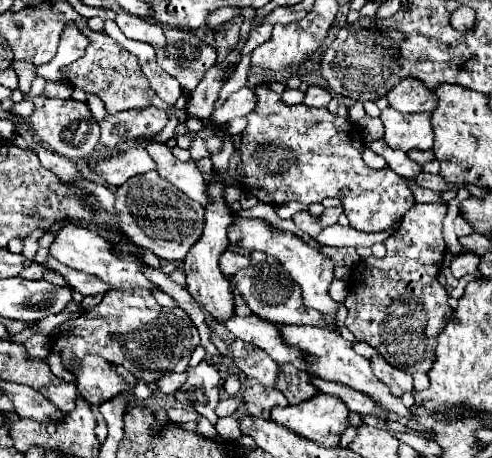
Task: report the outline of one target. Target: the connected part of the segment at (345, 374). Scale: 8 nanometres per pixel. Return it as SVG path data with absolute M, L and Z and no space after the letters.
M275 324L279 328L279 334L283 336L285 344L295 346L305 362L307 362L307 370L323 380L331 380L331 382L341 382L353 390L359 390L367 396L371 396L377 404L381 404L387 410L393 410L405 418L409 418L409 410L403 406L403 402L399 398L393 398L391 392L387 392L387 386L383 382L377 380L377 376L371 372L371 362L365 356L359 356L353 350L353 342L345 340L341 334L337 332L329 332L323 328L315 328L315 326L295 326L295 324Z

